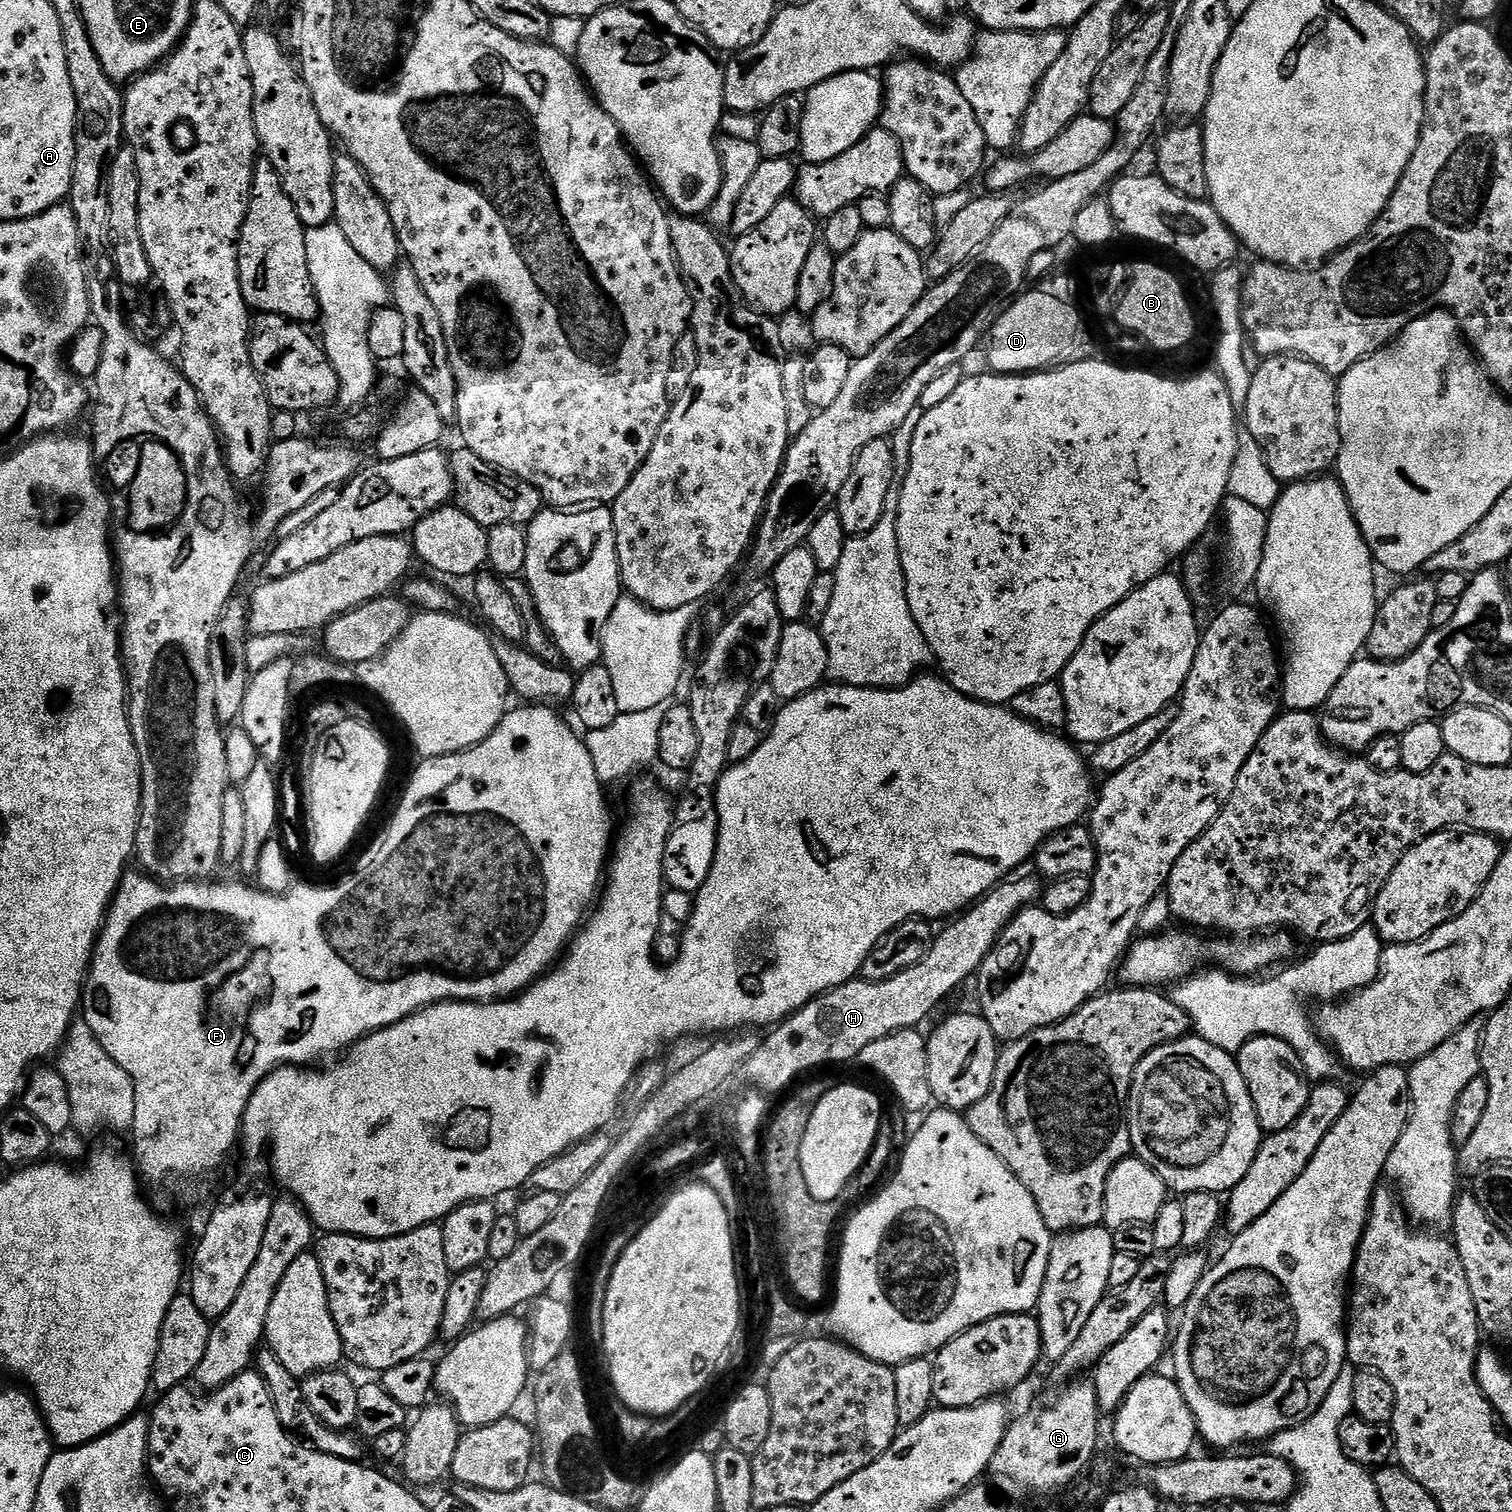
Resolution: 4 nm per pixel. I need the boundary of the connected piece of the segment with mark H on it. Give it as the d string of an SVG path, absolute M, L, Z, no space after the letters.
M1035 875L1032 876L1024 876L1021 880L1016 880L1017 878L1008 878L1003 882L996 885L992 891L986 893L984 896L981 896L979 900L975 901L961 915L959 918L953 919L951 921L952 924L949 928L944 928L935 933L934 939L932 941L932 948L928 952L928 956L926 958L922 958L922 962L918 962L914 966L910 966L906 970L902 970L902 974L894 974L894 978L890 978L889 980L883 980L882 982L869 982L868 980L861 980L859 978L855 980L851 980L850 982L846 982L842 986L838 986L837 988L831 988L829 992L823 992L818 998L814 998L807 1004L806 1007L800 1008L797 1012L792 1013L791 1016L788 1017L787 1020L775 1025L771 1029L772 1032L769 1036L765 1035L763 1039L760 1041L760 1045L758 1046L758 1050L754 1050L754 1054L750 1054L750 1058L744 1064L742 1069L742 1076L745 1076L746 1079L752 1083L751 1087L753 1089L759 1090L765 1094L773 1094L772 1092L780 1092L784 1087L787 1086L788 1083L791 1082L795 1076L800 1076L803 1072L808 1072L811 1068L816 1068L819 1064L844 1064L847 1060L855 1061L862 1050L866 1050L866 1046L870 1046L870 1042L878 1042L878 1038L886 1038L890 1034L894 1034L895 1032L900 1032L903 1028L914 1028L919 1029L921 1027L920 1023L923 1022L924 1019L927 1018L928 1015L931 1014L932 1011L935 1010L936 1007L939 1006L940 1003L943 1002L944 999L947 998L948 995L951 994L955 988L960 988L964 983L971 981L973 977L979 973L980 967L982 966L982 962L987 956L990 954L990 950L996 945L996 939L999 938L1000 935L1004 932L1004 927L1008 925L1019 912L1023 912L1025 908L1035 905L1037 901L1041 899L1042 896L1042 884L1039 879Z

